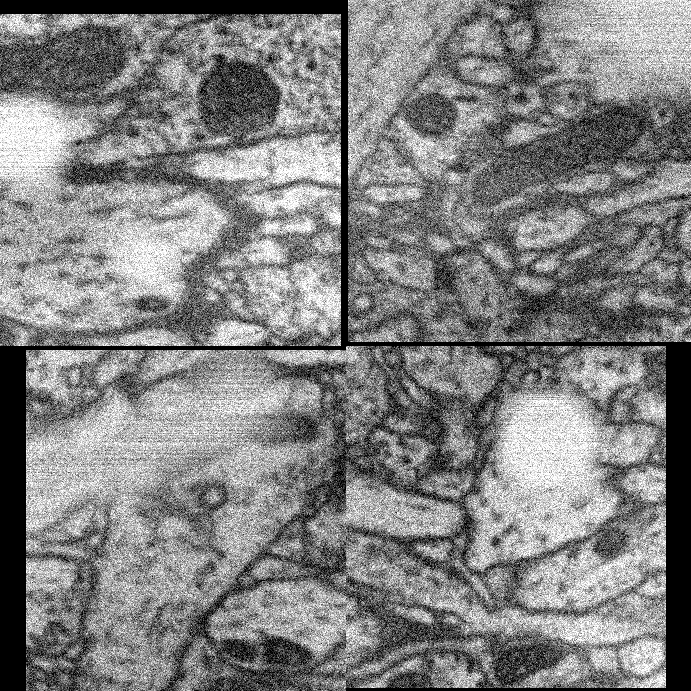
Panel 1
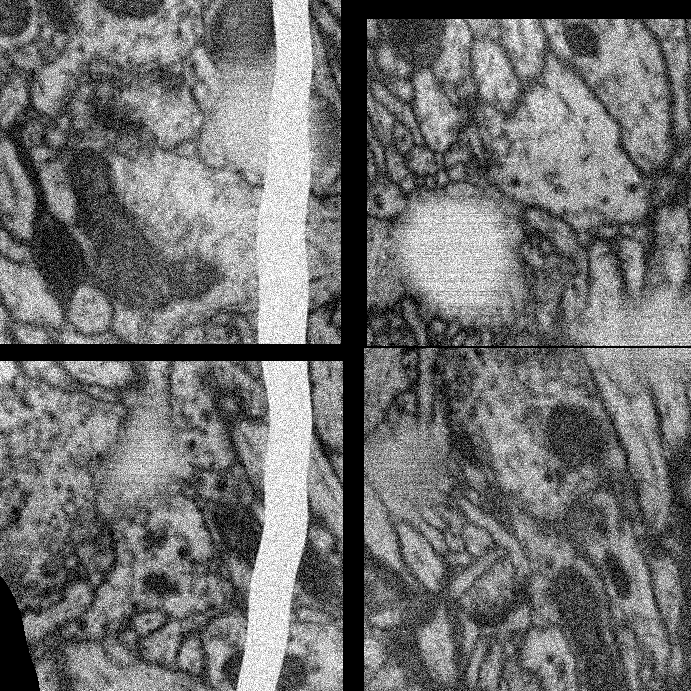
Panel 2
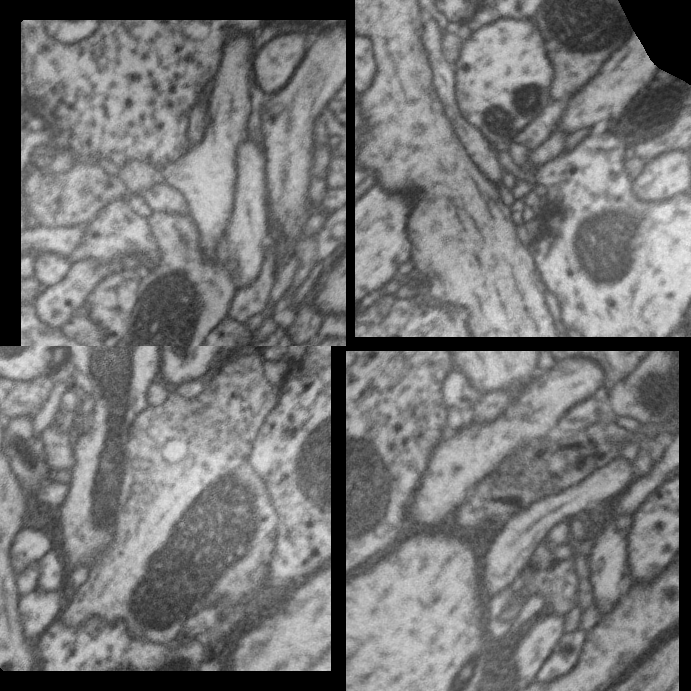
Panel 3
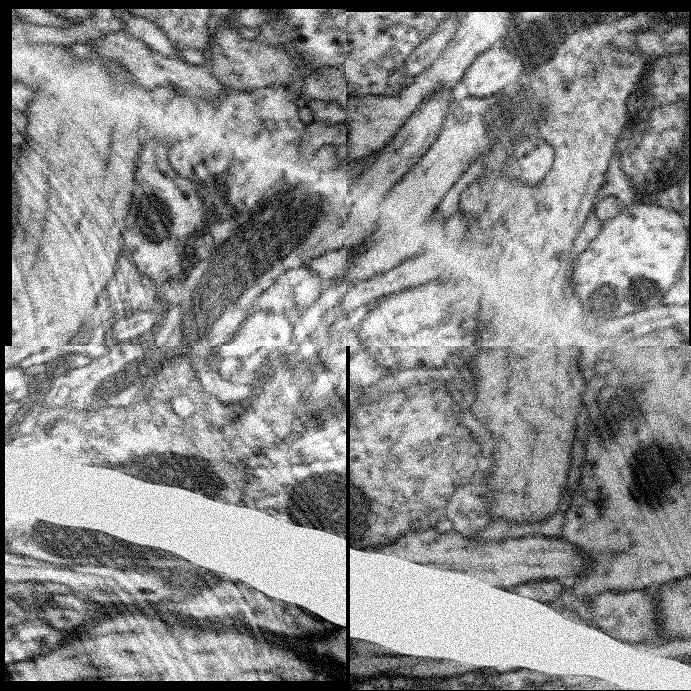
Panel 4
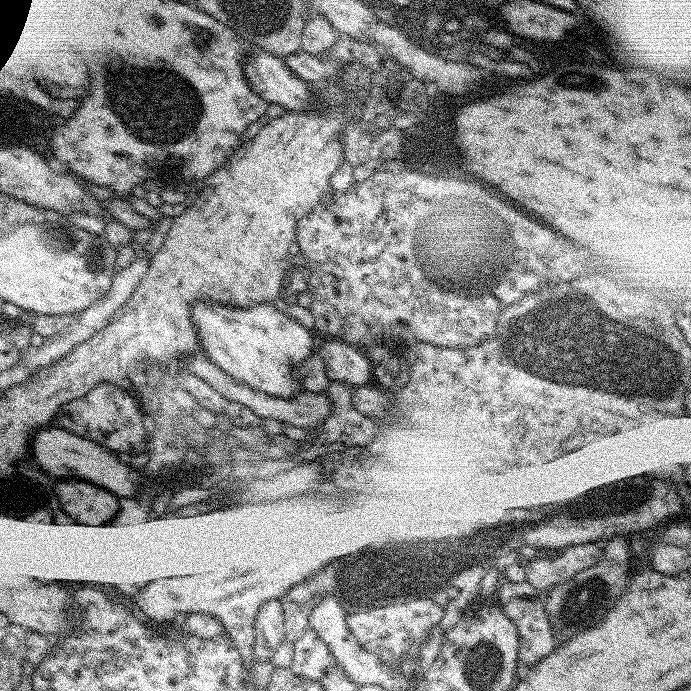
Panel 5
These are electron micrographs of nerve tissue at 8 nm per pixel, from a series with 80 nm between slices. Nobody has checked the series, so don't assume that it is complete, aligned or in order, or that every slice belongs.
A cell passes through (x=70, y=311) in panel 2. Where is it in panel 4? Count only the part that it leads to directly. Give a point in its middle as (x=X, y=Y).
(x=491, y=73)

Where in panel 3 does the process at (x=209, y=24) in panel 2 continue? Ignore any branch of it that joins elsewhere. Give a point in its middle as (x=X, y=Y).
(x=597, y=21)

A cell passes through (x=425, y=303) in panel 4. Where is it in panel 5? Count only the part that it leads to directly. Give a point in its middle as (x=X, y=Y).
(x=262, y=349)

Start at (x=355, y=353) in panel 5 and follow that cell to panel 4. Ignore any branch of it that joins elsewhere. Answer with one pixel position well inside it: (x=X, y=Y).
(x=360, y=368)

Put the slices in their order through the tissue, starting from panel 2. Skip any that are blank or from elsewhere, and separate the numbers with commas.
2, 1, 4, 3, 5

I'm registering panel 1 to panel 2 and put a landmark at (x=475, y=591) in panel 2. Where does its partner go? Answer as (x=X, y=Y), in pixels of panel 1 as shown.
(x=476, y=271)

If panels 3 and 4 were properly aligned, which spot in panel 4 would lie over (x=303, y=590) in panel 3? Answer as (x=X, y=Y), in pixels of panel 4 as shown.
(x=233, y=631)

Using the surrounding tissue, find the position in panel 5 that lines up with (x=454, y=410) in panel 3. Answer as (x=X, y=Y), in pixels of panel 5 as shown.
(x=358, y=174)

